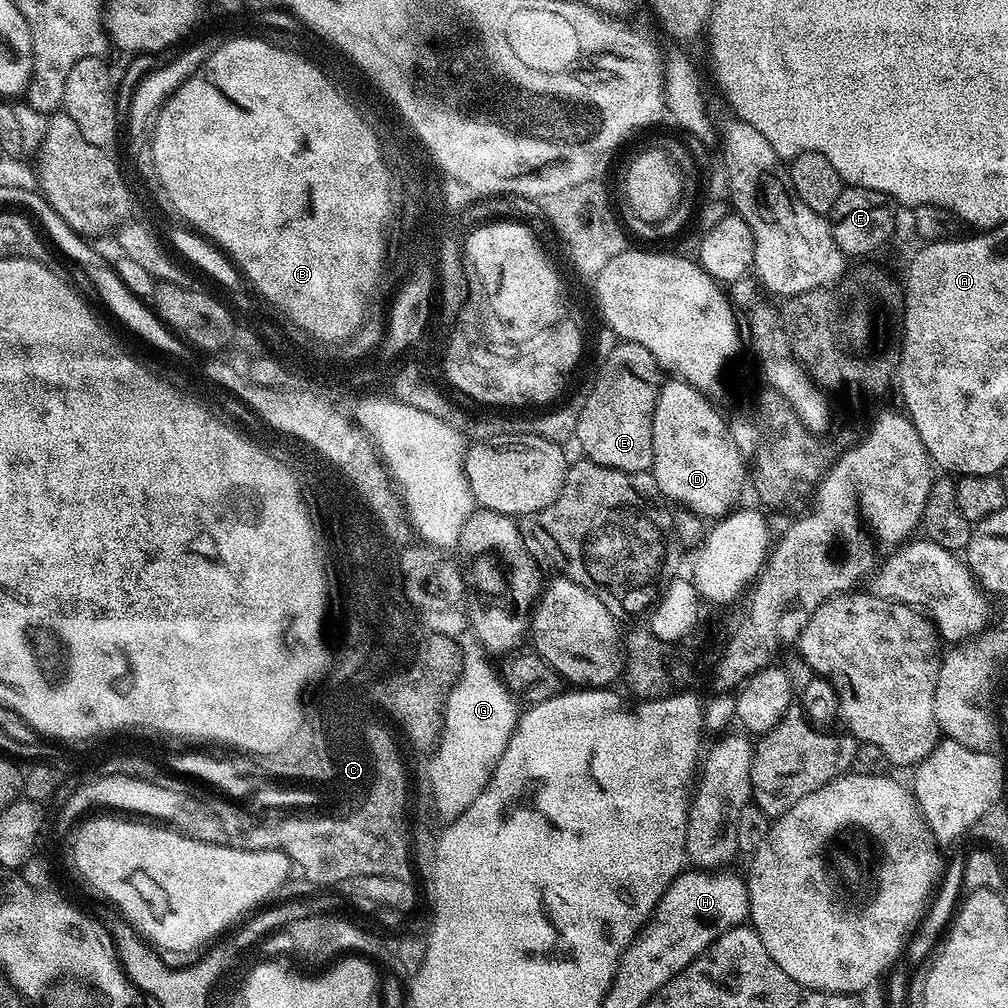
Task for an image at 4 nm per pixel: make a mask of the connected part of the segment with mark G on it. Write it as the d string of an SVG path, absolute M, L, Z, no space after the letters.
M471 634L461 635L459 642L462 670L444 704L444 729L440 732L440 737L444 739L444 751L435 767L432 767L437 800L445 816L456 815L476 796L492 764L498 766L514 734L516 721L522 715L517 697L509 692L497 669L496 672L492 669L492 664L488 661L491 660L490 653Z

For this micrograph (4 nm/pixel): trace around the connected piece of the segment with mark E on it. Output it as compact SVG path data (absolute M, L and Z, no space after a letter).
M620 342L606 361L607 367L596 377L582 414L578 414L575 443L580 443L581 453L596 464L623 472L647 472L654 454L652 423L662 369L654 354L641 344Z

